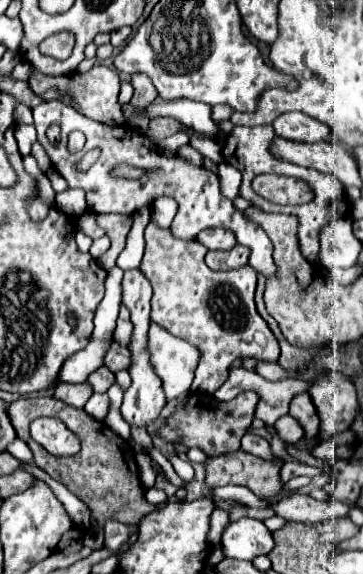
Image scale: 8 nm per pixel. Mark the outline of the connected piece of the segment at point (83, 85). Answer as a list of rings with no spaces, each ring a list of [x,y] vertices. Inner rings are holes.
[[[95,63],[87,73],[71,73],[71,75],[63,75],[63,77],[49,77],[49,75],[43,75],[37,71],[35,77],[29,81],[29,85],[45,101],[53,101],[59,91],[69,91],[75,97],[77,111],[99,123],[105,123],[105,125],[123,125],[125,123],[119,101],[117,101],[119,75],[101,63]]]

